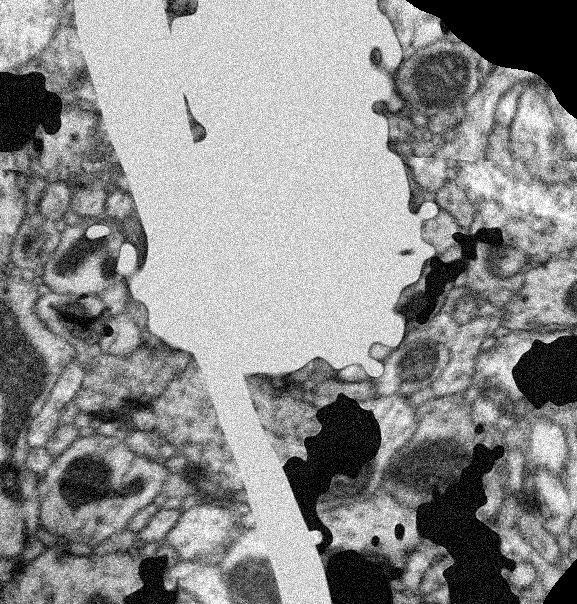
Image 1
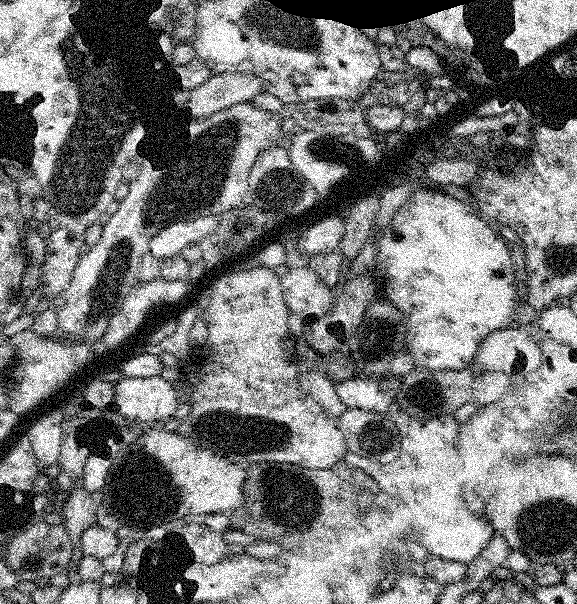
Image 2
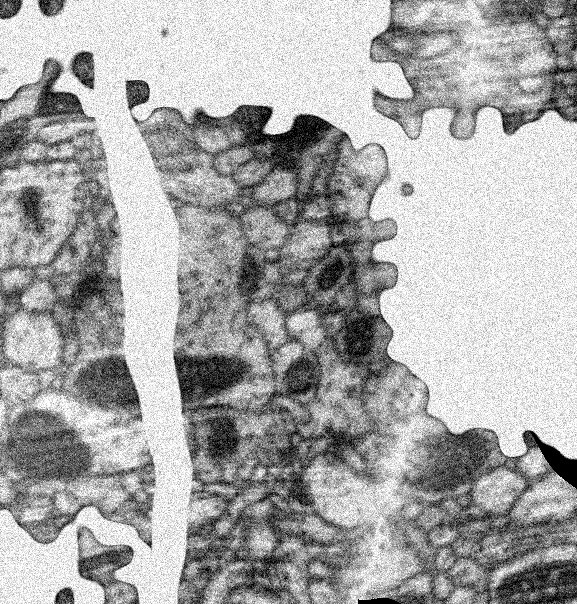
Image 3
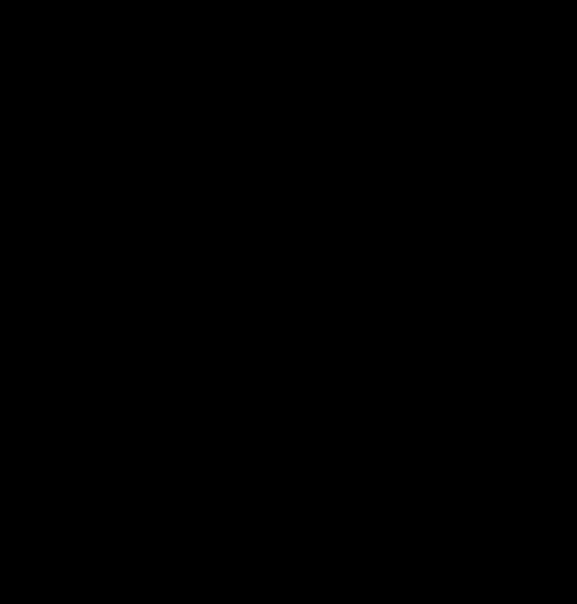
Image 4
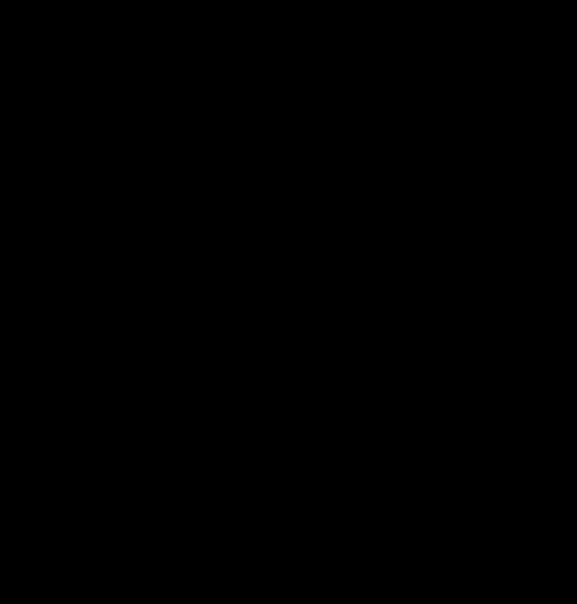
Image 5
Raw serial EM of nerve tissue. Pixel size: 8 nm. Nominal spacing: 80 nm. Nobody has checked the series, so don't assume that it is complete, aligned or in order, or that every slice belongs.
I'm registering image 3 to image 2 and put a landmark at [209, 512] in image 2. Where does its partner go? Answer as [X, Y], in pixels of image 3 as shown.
[117, 468]

